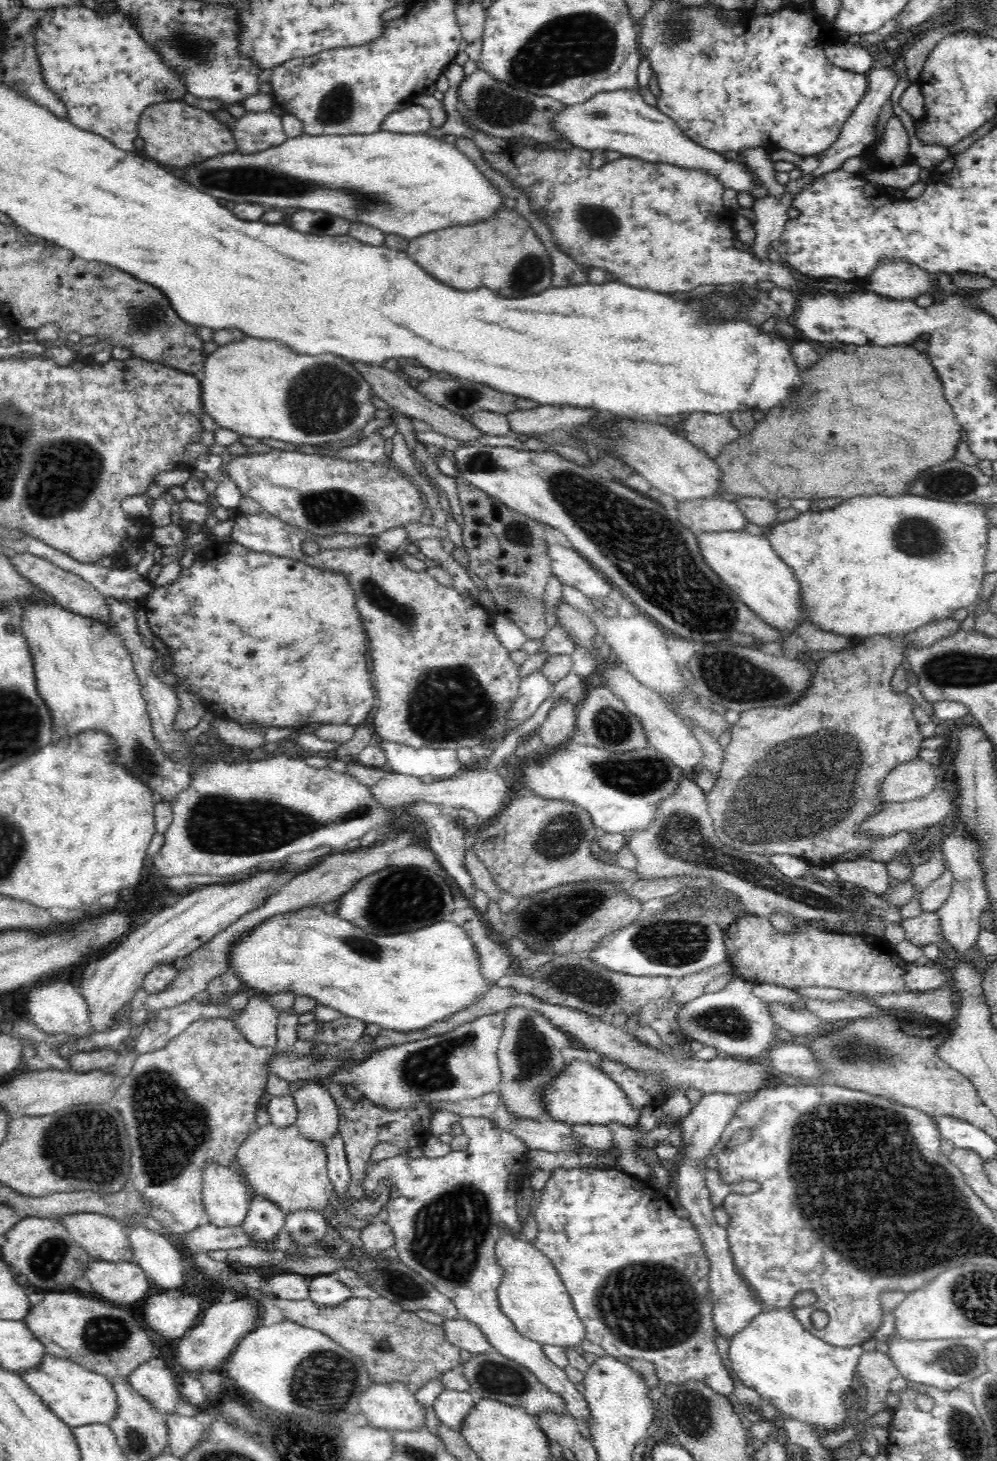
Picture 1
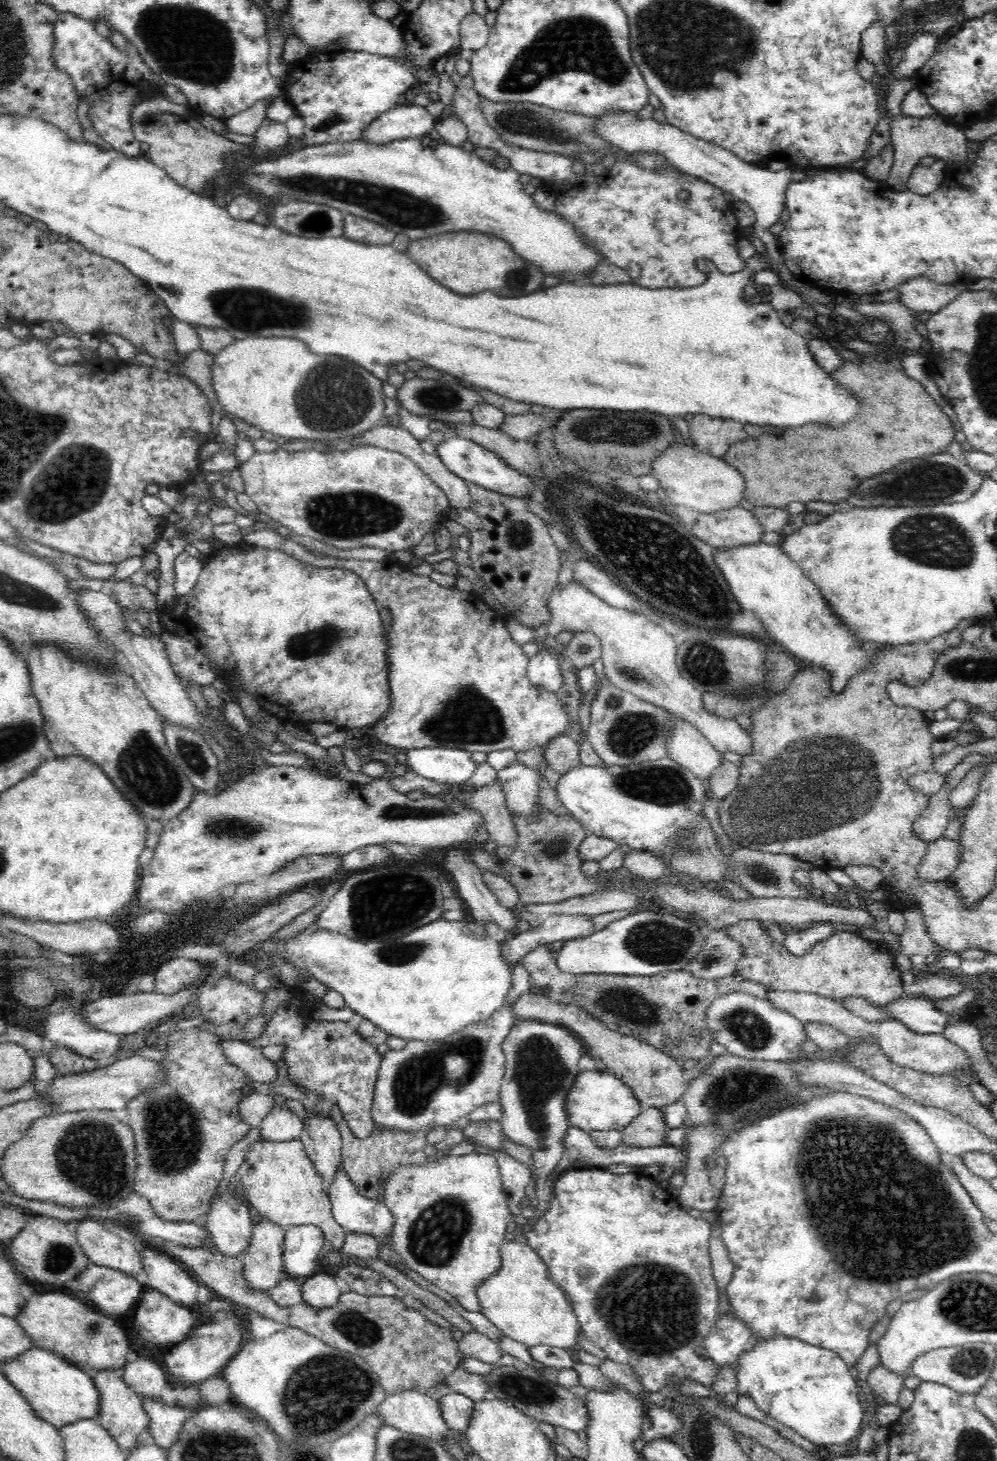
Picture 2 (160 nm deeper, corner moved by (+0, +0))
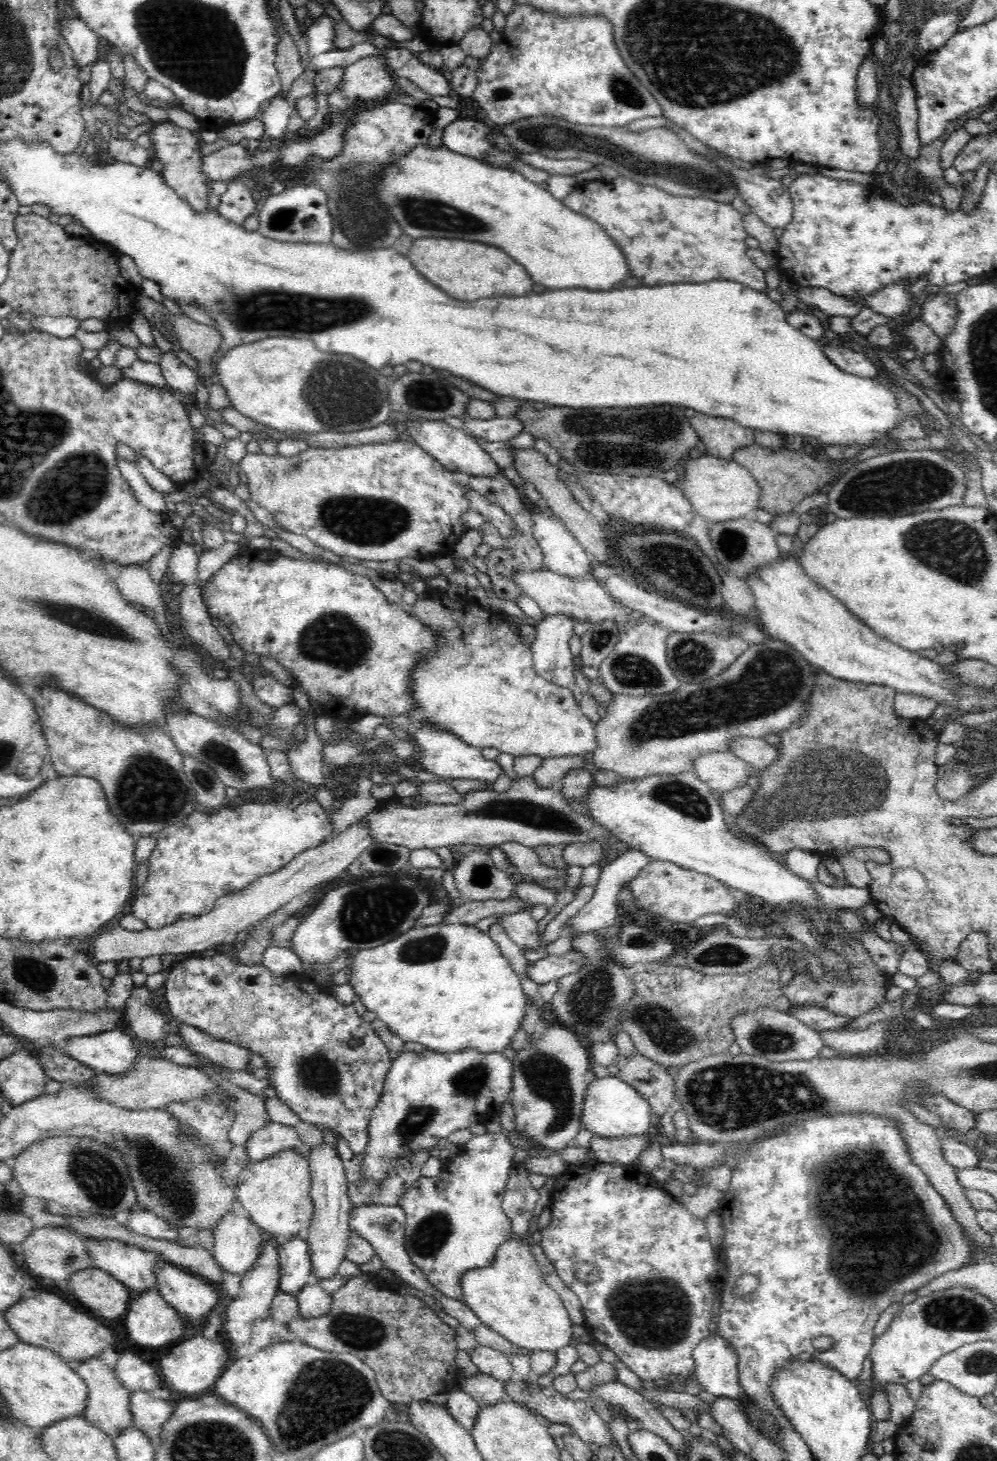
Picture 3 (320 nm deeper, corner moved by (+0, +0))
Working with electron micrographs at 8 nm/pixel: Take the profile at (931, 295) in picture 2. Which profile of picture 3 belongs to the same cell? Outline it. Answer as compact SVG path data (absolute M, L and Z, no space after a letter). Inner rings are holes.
M934 294L929 296L927 302L918 306L917 317L919 317L926 325L928 325L942 341L948 339L953 334L953 327L957 322L956 298L952 294Z

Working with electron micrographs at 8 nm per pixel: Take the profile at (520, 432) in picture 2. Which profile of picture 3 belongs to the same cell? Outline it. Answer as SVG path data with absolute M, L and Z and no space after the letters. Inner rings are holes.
M467 413L462 416L464 425L461 427L463 431L466 431L469 435L474 438L484 438L488 442L498 442L510 440L514 435L524 431L524 424L520 422L516 417L494 417L488 420L480 420L475 418L470 418Z

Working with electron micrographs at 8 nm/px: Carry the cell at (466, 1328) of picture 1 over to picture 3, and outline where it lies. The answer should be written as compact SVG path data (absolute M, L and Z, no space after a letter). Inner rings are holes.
M477 1344L469 1355L482 1374L489 1374L502 1383L510 1382L516 1377L510 1357L499 1350Z

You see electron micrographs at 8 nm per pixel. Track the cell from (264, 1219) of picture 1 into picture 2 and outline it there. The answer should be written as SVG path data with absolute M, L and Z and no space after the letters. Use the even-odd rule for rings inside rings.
M264 1218L255 1224L252 1241L241 1256L243 1275L254 1291L269 1293L285 1278L282 1272L286 1228Z

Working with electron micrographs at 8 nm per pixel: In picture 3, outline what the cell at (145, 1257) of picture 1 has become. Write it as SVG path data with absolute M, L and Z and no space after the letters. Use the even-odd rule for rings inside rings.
M161 1260L155 1267L157 1289L172 1308L189 1321L200 1322L218 1302L216 1290L190 1272Z

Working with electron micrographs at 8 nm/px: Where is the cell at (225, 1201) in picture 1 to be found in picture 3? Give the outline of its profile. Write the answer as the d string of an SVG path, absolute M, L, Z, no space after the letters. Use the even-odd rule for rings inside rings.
M233 1211L213 1231L214 1259L218 1265L232 1274L243 1276L260 1257L266 1236L248 1217L237 1216Z

